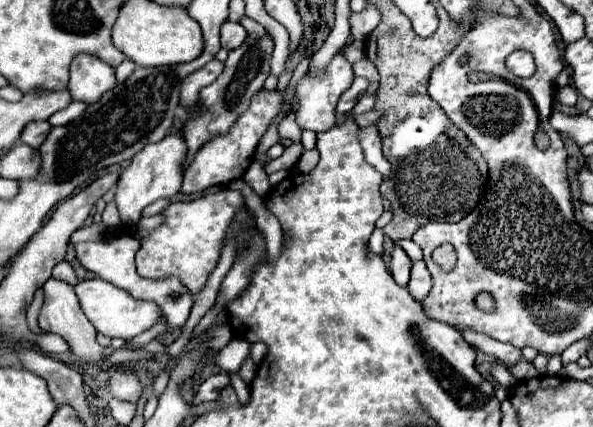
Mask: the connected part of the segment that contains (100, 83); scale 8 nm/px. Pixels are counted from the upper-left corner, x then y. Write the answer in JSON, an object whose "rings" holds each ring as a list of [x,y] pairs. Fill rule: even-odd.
{"rings":[[[77,55],[71,63],[69,93],[73,101],[83,101],[87,105],[97,103],[103,93],[115,87],[115,69],[111,69],[101,59],[93,55]]]}

